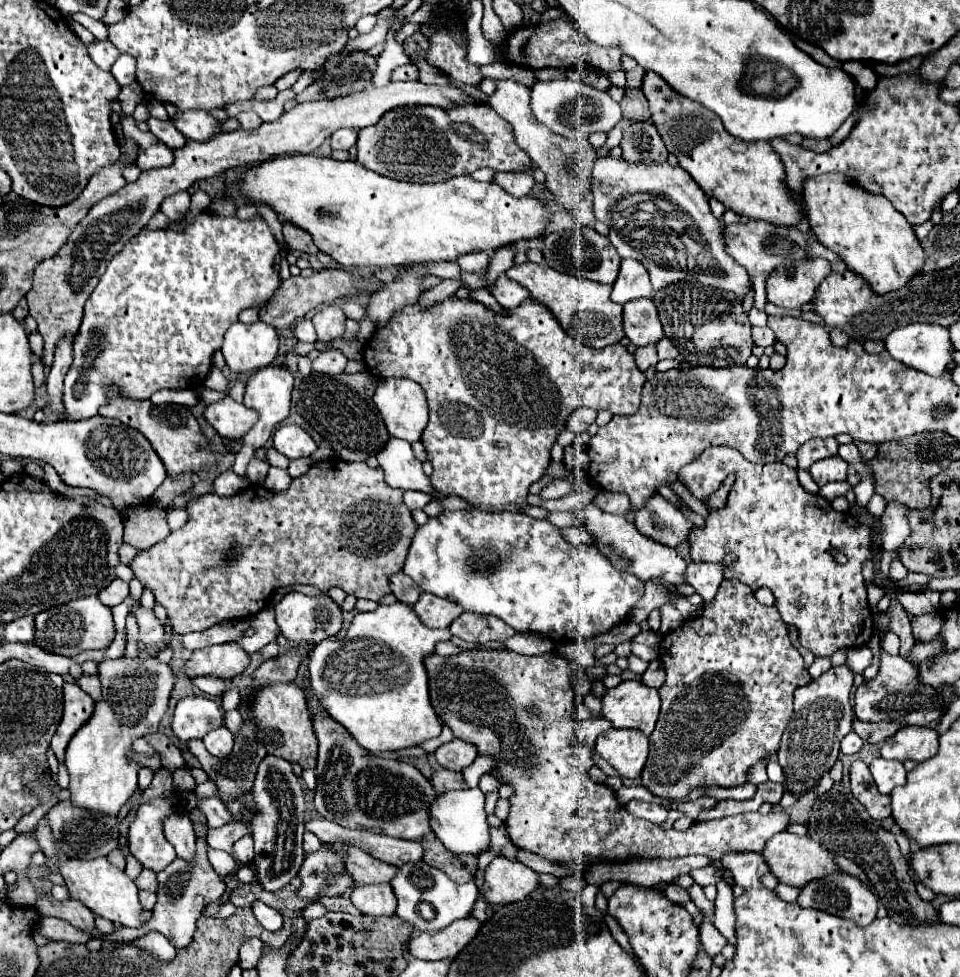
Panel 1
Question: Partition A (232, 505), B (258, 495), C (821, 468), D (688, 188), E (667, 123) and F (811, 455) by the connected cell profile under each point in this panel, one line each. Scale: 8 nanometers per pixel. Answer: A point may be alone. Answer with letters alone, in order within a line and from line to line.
A B
C
D
E
F

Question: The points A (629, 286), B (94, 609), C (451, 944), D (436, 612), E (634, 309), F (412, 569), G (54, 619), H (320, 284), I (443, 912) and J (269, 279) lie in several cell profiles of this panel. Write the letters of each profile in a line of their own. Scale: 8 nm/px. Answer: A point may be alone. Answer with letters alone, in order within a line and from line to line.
A
B G
C
D
E
F
H
I
J

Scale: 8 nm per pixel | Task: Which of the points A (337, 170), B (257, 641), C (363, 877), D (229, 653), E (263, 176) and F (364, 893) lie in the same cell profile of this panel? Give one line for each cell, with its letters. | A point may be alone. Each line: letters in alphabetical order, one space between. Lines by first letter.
A E
B
C
D
F

